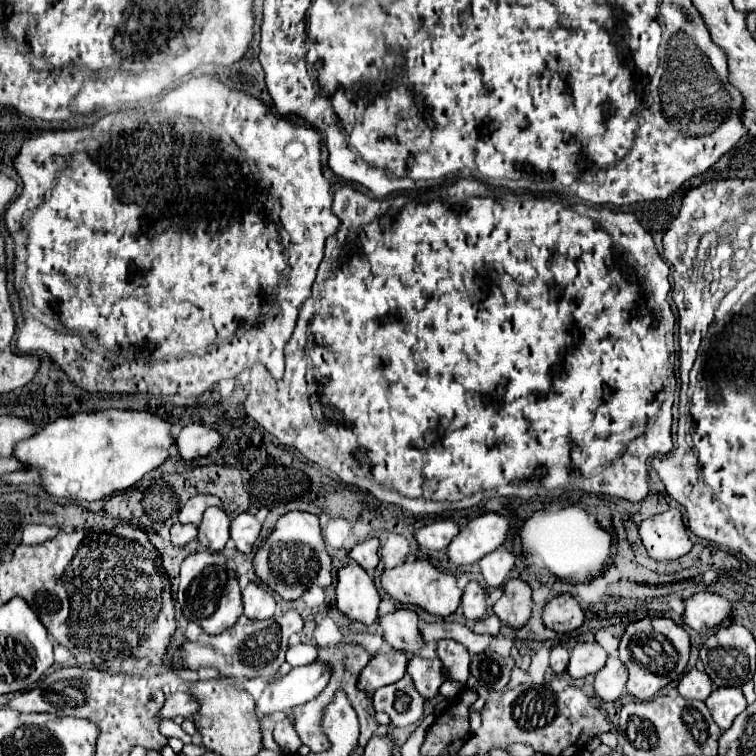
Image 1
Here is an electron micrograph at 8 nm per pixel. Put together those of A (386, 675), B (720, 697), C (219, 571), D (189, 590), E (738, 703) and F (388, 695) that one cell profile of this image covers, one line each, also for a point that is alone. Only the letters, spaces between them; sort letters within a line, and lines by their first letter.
A
B E
C D
F

